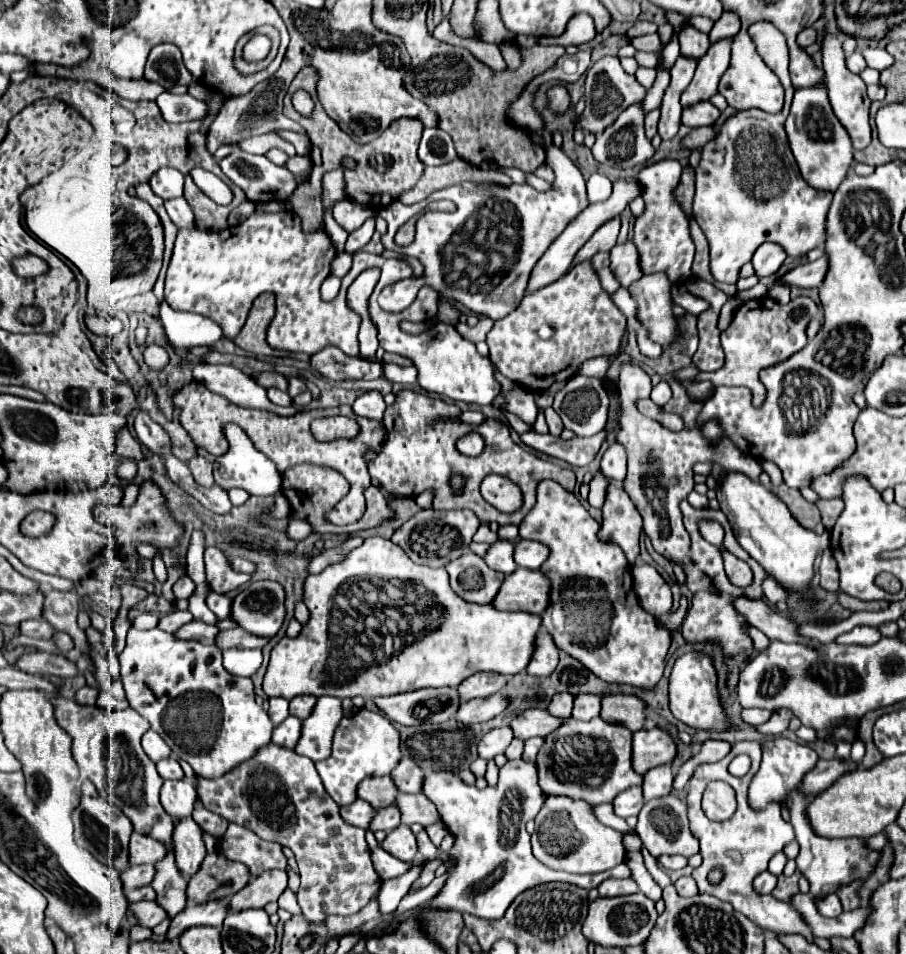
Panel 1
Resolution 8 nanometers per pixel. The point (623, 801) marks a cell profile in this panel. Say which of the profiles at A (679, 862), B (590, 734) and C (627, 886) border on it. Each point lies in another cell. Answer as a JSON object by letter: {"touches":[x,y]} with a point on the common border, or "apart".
{"A":"apart","B":{"touches":[630,787]},"C":"apart"}

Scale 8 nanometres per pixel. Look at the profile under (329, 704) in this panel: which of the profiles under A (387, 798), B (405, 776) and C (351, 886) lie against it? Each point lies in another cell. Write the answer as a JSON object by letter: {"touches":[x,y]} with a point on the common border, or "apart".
{"A":"apart","B":"apart","C":{"touches":[304,755]}}

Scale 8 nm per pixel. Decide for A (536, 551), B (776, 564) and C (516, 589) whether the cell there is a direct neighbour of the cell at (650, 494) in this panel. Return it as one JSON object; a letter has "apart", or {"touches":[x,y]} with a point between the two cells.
{"A":"apart","B":{"touches":[743,473]},"C":"apart"}

